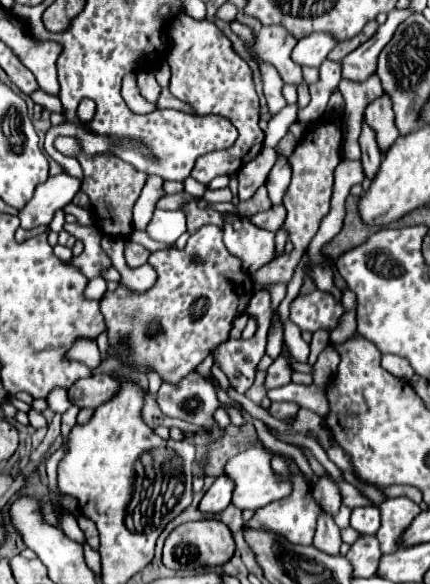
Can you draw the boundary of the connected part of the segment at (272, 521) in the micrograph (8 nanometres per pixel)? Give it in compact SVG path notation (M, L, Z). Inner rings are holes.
M296 469L294 473L294 489L288 497L280 499L280 501L274 501L262 509L258 509L254 513L254 517L248 521L250 527L256 527L256 529L270 529L270 531L276 531L280 535L284 535L290 543L298 543L298 545L310 545L312 543L312 537L314 537L314 529L316 529L316 519L318 519L318 513L322 511L318 507L318 503L312 499L312 487L304 481L302 473Z

